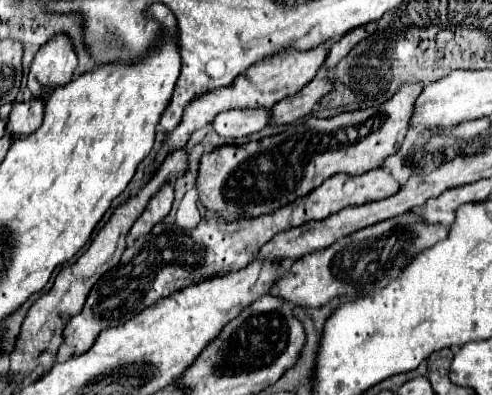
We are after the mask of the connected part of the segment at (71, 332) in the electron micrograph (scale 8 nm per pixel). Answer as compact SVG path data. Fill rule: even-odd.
M378 167L362 175L332 175L306 197L300 197L294 203L288 203L268 215L238 221L202 219L194 229L180 229L162 221L152 229L148 237L140 237L134 241L132 247L126 247L120 263L108 273L104 273L104 277L100 277L100 281L92 287L82 311L74 315L64 327L64 343L74 347L74 355L80 355L90 349L100 331L124 325L128 319L140 313L140 309L152 305L160 297L166 297L176 289L184 289L214 275L226 275L246 267L258 257L260 247L266 245L276 233L292 229L296 225L304 225L314 219L330 217L344 207L364 205L390 197L392 193L396 193L396 189L400 189L400 183L390 175L388 169Z

